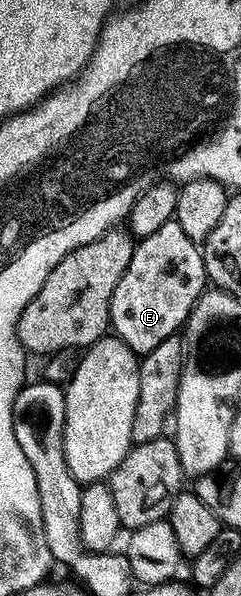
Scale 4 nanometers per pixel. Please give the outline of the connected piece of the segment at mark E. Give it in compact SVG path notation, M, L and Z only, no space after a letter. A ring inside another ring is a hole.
M177 220L164 222L156 234L143 236L135 243L132 262L128 262L124 278L116 282L116 294L112 294L110 303L113 335L121 338L133 352L145 354L156 350L160 342L181 329L207 287L201 247L180 230Z

